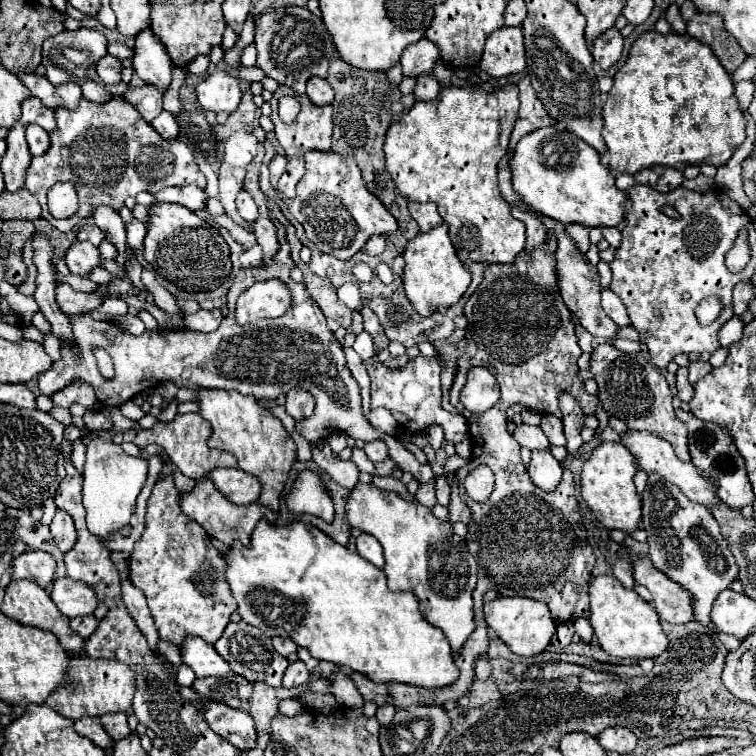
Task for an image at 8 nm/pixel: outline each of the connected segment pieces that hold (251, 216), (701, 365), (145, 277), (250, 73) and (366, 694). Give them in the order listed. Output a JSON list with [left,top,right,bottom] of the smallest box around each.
[[236,191,258,223],[688,361,712,385],[142,269,184,317],[238,67,264,81],[350,673,392,707]]

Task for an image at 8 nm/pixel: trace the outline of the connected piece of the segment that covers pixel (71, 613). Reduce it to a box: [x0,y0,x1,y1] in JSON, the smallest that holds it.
[52,577,98,617]

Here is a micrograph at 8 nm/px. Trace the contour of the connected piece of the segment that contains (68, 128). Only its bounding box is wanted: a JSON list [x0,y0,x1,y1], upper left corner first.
[26,97,206,231]

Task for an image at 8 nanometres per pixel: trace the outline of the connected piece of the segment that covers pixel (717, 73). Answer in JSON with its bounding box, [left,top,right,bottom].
[602,31,746,175]

